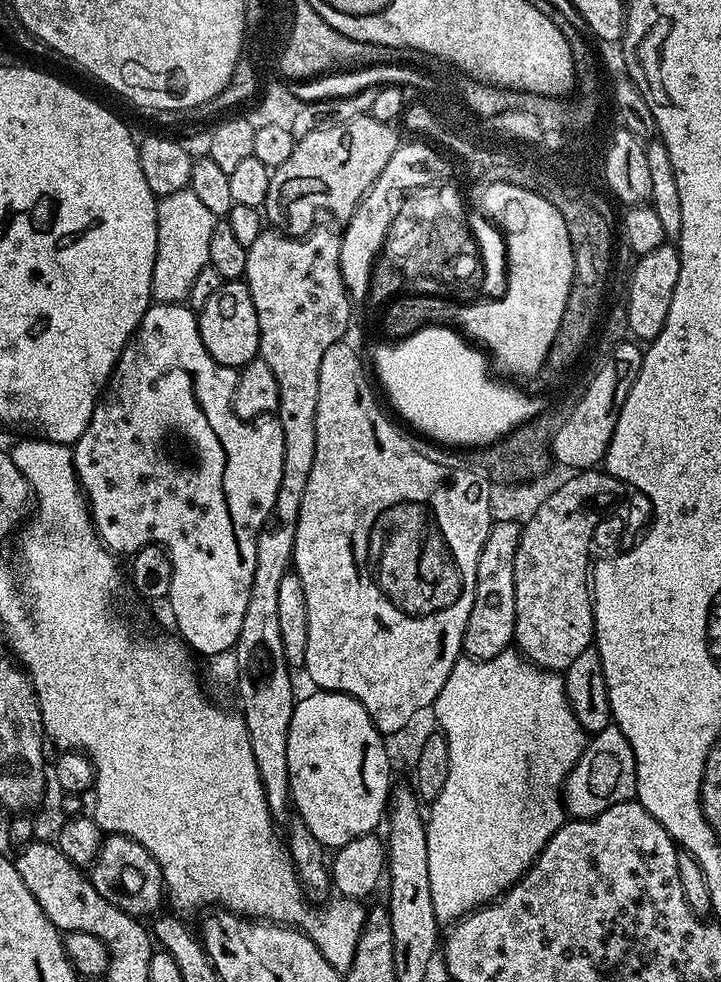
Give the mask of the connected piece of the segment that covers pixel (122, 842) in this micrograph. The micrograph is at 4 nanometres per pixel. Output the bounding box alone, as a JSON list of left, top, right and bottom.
[90,835,166,918]

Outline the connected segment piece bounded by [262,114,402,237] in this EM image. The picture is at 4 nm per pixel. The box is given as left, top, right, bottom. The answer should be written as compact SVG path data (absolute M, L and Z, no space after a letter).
M371 114L367 116L359 116L358 118L350 118L350 122L342 122L342 126L330 126L330 130L318 130L314 134L306 134L306 138L296 141L294 150L290 154L290 158L286 158L286 162L282 162L282 166L271 169L272 177L270 178L270 186L266 190L266 198L264 199L264 206L262 209L262 216L265 221L268 220L275 231L286 236L306 236L309 232L313 231L317 227L318 221L315 220L312 215L315 212L329 212L334 219L340 220L339 222L347 222L354 213L356 208L360 204L360 200L370 190L370 186L378 178L378 174L382 174L382 170L386 170L386 162L390 162L390 158L394 154L394 150L399 148L402 143L402 137L396 133L397 129L391 124L386 122L378 122Z

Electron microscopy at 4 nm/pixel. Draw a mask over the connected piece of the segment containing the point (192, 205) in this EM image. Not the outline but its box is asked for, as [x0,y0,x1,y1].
[152,187,218,304]

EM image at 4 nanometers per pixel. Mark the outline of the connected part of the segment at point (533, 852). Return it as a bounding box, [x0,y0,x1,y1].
[426,650,586,922]

